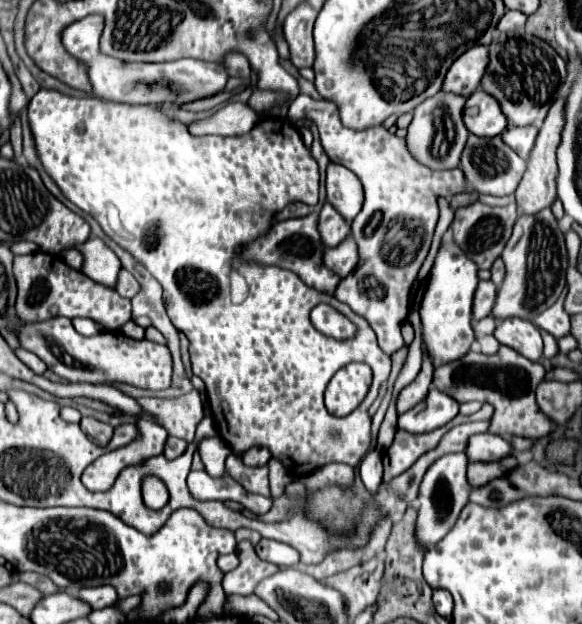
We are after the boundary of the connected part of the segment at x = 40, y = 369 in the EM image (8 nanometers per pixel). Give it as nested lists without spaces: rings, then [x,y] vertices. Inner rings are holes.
[[[16,348],[16,356],[18,356],[30,370],[34,370],[36,374],[44,374],[46,366],[44,366],[44,362],[42,362],[40,358],[36,358],[36,354],[32,354],[32,352],[24,350],[24,348]]]

